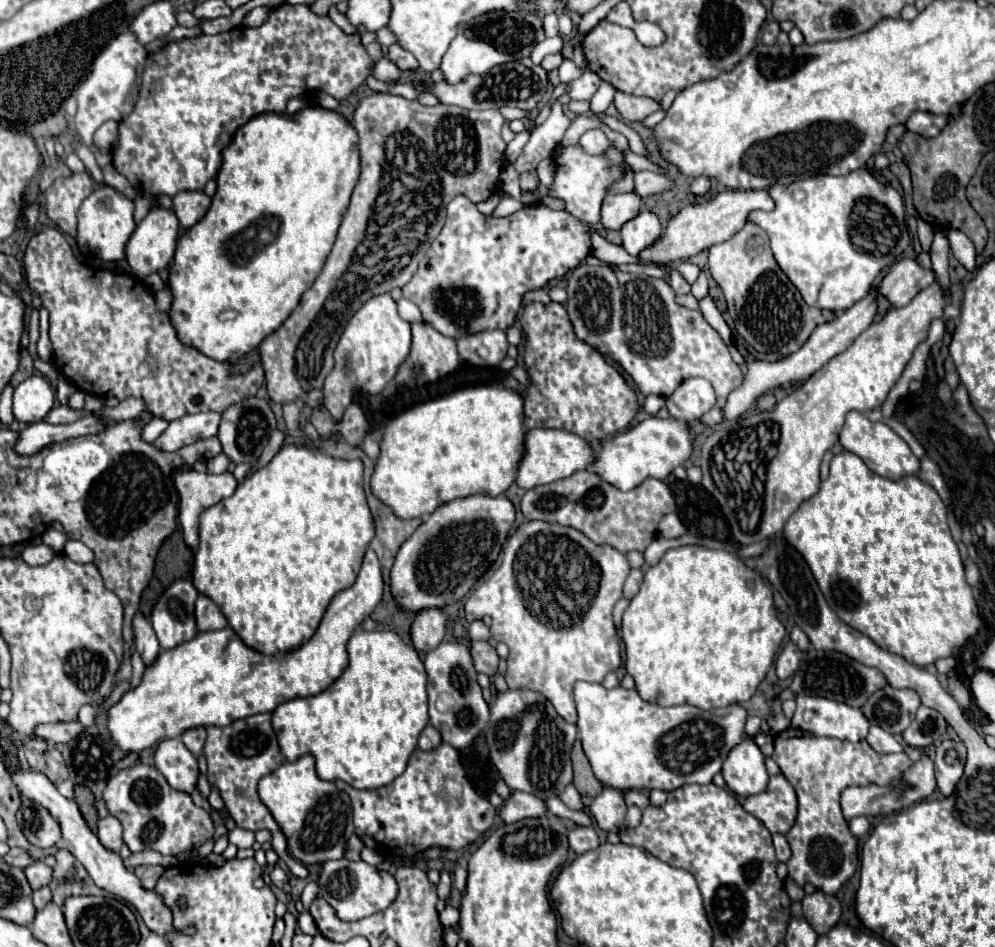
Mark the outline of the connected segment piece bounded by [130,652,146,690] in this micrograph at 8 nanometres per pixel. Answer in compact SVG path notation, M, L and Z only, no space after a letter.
M134 652L134 656L132 656L132 680L130 680L130 686L132 686L132 690L142 682L142 674L144 674L144 662L142 662L142 658Z

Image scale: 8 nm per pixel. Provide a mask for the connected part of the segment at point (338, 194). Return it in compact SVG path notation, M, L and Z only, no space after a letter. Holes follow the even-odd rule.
M308 106L300 112L296 112L294 116L288 114L276 114L276 112L264 112L260 116L254 116L250 122L246 122L244 126L240 126L232 138L232 142L222 150L222 166L218 172L218 190L212 196L212 206L206 212L206 216L192 228L186 230L186 234L178 240L176 246L176 256L174 256L174 264L170 268L170 276L168 276L168 286L172 290L174 302L170 308L170 318L174 328L178 330L178 338L184 344L194 346L196 350L200 350L202 354L206 354L208 358L220 360L220 362L236 362L238 358L242 358L246 352L254 350L266 336L270 336L274 330L280 328L280 324L292 314L292 310L298 306L300 296L312 286L312 282L316 280L316 276L320 274L324 260L336 240L336 230L340 226L340 220L348 208L352 190L358 182L360 176L360 152L358 152L358 134L354 130L354 126L338 112L334 110L326 110L320 106ZM274 216L278 222L278 232L276 232L276 242L274 242Z

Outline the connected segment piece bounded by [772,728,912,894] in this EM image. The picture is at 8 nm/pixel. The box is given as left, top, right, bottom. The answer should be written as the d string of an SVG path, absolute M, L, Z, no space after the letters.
M788 728L774 738L774 756L776 764L780 766L784 778L794 786L798 796L798 818L792 830L786 834L792 858L788 860L788 876L798 884L812 884L820 888L826 894L836 894L842 884L856 872L858 868L858 842L852 836L848 822L842 816L840 808L840 792L848 786L864 786L864 784L890 784L896 776L900 778L900 772L908 768L910 758L906 754L878 754L874 752L866 740L860 742L842 742L834 738L818 738L808 732L802 732L798 728Z

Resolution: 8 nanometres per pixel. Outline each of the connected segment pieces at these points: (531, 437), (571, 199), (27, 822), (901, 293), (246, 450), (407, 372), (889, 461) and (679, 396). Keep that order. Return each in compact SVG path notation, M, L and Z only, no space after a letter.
M536 428L526 434L526 454L520 462L516 484L524 490L530 490L540 484L550 484L550 482L568 478L578 470L586 470L590 464L594 464L594 458L596 458L596 450L578 434L572 434L566 430Z
M580 144L576 146L570 146L570 148L562 148L558 158L556 158L556 164L558 164L558 170L556 170L556 178L552 182L552 192L550 196L556 196L556 198L562 198L566 202L566 210L576 216L580 222L584 224L596 224L600 220L600 206L602 206L602 200L606 196L606 186L620 174L616 168L610 168L610 164L614 162L622 162L622 154L616 152L614 148L610 148L604 156L590 156L582 150Z
M24 798L18 812L18 820L26 840L38 848L52 848L62 840L60 824L38 802Z
M900 260L896 262L884 280L876 286L876 290L886 296L892 306L906 306L920 290L928 288L936 280L934 270L922 268L916 260Z
M252 396L240 404L232 404L232 408L222 412L218 440L222 444L222 452L230 458L230 462L242 464L242 462L252 462L262 454L274 430L276 430L276 418L268 402Z
M426 322L412 324L412 348L400 364L396 380L404 384L428 384L454 372L460 364L456 342L442 336Z
M848 412L844 428L840 432L840 444L848 452L860 456L872 472L876 472L878 476L884 476L888 480L900 480L904 476L918 474L918 470L920 470L920 460L912 454L910 446L890 426L886 426L882 422L870 422L860 412Z
M688 378L684 380L672 396L666 398L666 406L670 416L676 420L698 420L704 412L708 412L716 402L712 392L712 384L704 378Z

